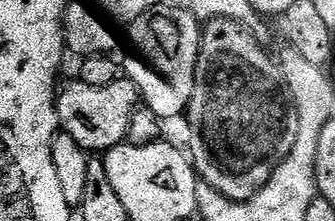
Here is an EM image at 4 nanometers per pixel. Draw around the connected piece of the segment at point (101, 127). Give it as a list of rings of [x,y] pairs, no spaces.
[[[118,77],[116,82],[107,84],[107,88],[91,88],[79,80],[63,86],[56,95],[57,120],[63,133],[71,136],[75,144],[87,152],[104,152],[114,150],[128,139],[131,116],[139,109],[137,89],[128,77]]]

